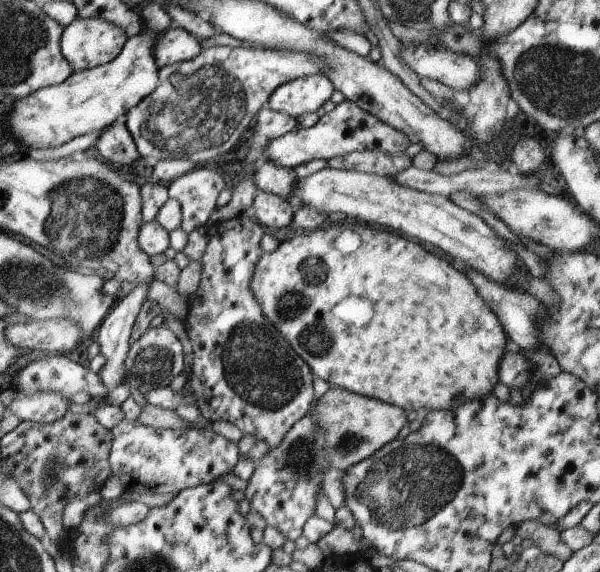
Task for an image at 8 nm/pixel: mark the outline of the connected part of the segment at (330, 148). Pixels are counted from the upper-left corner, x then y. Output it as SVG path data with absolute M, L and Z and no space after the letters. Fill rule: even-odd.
M343 100L343 103L335 105L334 110L325 112L318 117L317 122L306 129L288 131L285 135L271 139L261 151L261 157L275 163L277 167L293 169L300 163L307 163L311 159L329 160L339 155L351 152L364 152L365 150L379 150L392 155L403 155L405 148L409 146L409 140L405 133L398 133L386 123L379 121L374 115L359 109L358 104Z

